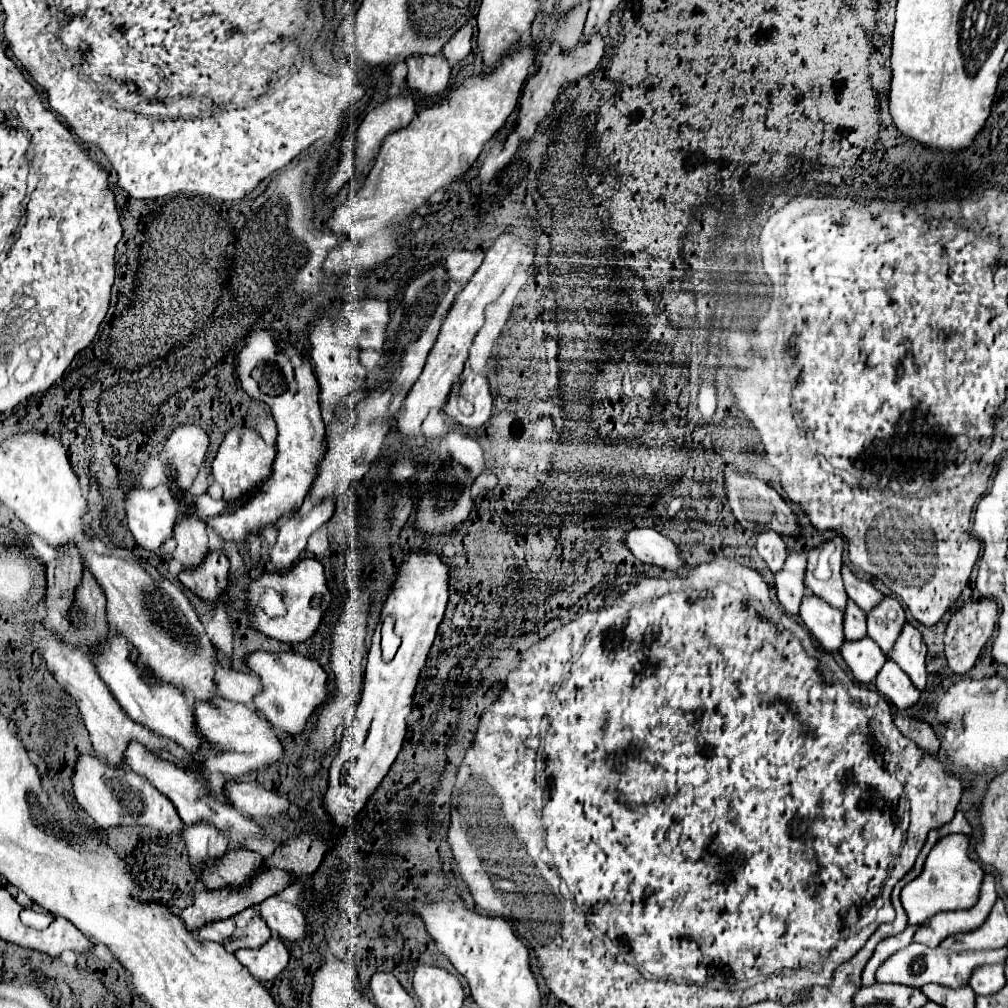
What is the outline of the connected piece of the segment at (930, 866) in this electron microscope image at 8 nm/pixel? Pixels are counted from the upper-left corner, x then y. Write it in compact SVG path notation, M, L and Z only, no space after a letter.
M949 834L931 848L923 872L901 890L901 904L907 912L909 924L923 924L939 912L967 910L979 902L985 872L969 854L971 840L969 834Z

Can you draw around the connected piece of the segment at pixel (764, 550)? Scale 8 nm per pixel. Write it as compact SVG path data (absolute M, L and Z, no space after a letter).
M763 532L763 534L759 534L757 552L767 562L767 566L771 568L773 574L781 570L781 566L785 564L785 558L789 554L783 538L777 532Z

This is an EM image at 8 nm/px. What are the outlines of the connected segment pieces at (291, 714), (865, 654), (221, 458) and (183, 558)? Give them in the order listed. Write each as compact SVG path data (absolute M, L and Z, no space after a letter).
M253 652L247 666L261 678L263 692L255 698L255 708L285 734L297 736L305 730L311 714L327 698L327 672L317 660L309 660L295 652Z
M861 638L857 642L845 642L841 646L841 656L845 658L853 676L863 684L873 682L881 666L887 662L887 656L881 652L881 648L871 638Z
M251 428L229 430L213 460L213 476L215 482L219 482L223 488L223 500L235 502L243 498L247 492L251 492L255 486L265 482L271 476L273 460L275 460L275 448L265 444L265 440L255 430Z
M185 518L185 522L179 522L177 530L173 530L173 538L177 540L173 558L179 560L185 570L193 570L205 562L209 552L207 530L197 518Z

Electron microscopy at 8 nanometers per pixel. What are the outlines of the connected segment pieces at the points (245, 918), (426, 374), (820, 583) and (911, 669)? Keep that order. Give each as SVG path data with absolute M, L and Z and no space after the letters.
M247 908L227 920L201 928L197 938L199 942L219 942L227 952L235 952L239 948L261 948L271 938L271 930L263 918L253 916L253 910Z
M501 234L495 240L495 244L489 248L489 252L485 254L483 264L479 266L479 270L475 272L471 282L463 288L463 292L457 294L457 298L441 326L437 342L427 356L427 364L421 372L421 378L413 384L413 388L409 390L409 394L405 398L405 406L401 408L401 414L397 414L399 432L403 436L413 436L417 446L423 446L421 422L425 420L425 416L429 414L431 408L441 408L445 404L453 382L457 380L457 376L463 370L463 364L469 356L471 342L473 342L475 334L479 332L479 328L485 324L485 308L503 294L503 290L507 288L507 284L511 282L511 278L515 276L515 272L519 268L529 268L531 264L533 264L533 242L523 242L515 234Z
M839 536L833 538L833 542L835 542L837 550L835 550L835 554L833 554L831 560L829 560L829 564L831 564L831 576L829 576L827 580L815 578L815 568L817 568L817 558L819 558L819 550L815 548L815 550L811 550L811 552L807 554L809 564L807 564L805 584L807 584L809 590L813 590L815 596L823 598L829 606L839 608L839 610L845 610L847 600L849 600L849 596L845 594L843 578L841 578L841 564L843 564L843 562L841 562L841 554L843 554L845 542L843 542L843 538L839 538Z
M907 624L905 630L901 632L901 638L897 638L897 644L891 650L889 658L895 660L907 672L907 676L911 678L911 682L919 692L923 692L927 684L925 656L927 656L927 646L921 638L921 632L915 626Z

